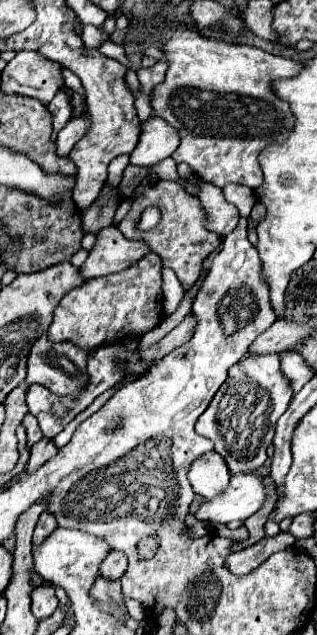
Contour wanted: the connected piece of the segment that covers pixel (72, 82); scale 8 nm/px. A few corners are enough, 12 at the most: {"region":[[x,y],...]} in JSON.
{"region":[[64,67],[62,75],[67,87],[86,98],[79,78]]}

